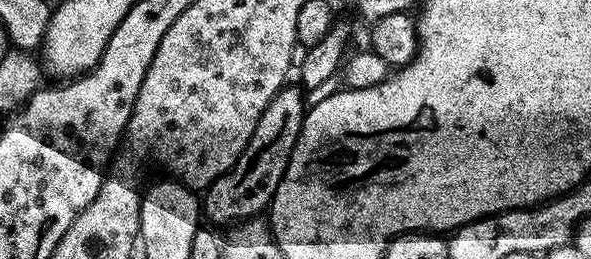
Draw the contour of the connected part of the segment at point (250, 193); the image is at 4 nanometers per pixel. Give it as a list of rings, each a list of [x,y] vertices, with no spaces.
[[[282,86],[275,98],[267,102],[267,110],[263,110],[235,166],[204,189],[203,216],[210,225],[236,226],[242,221],[260,217],[272,205],[273,195],[279,190],[279,182],[283,182],[283,174],[291,162],[295,142],[303,130],[307,111],[306,93],[300,87],[289,87]]]

